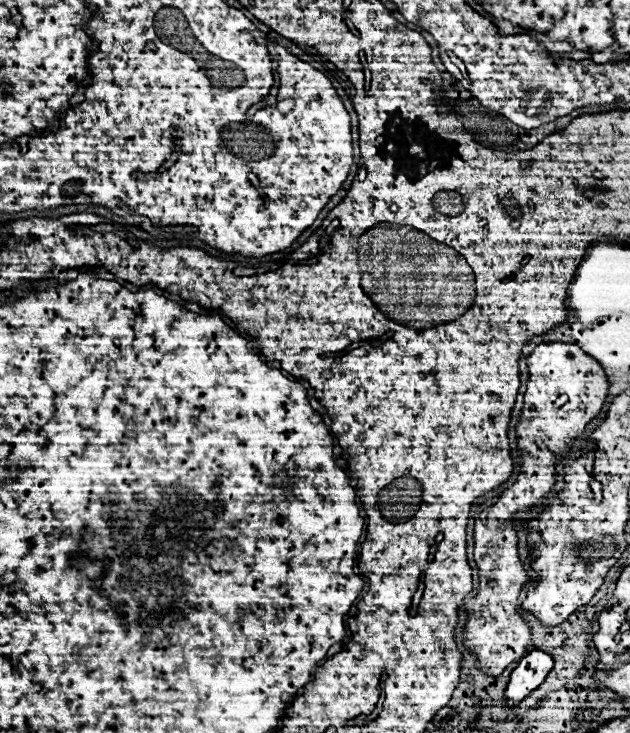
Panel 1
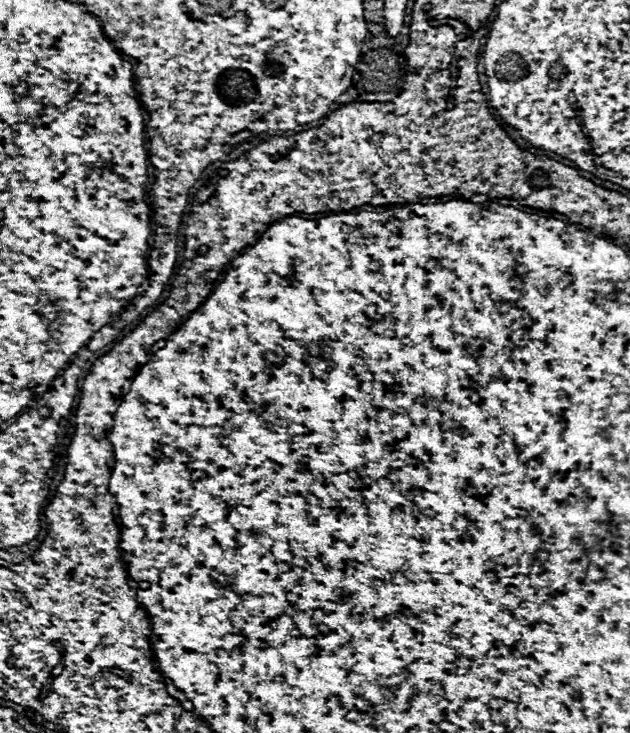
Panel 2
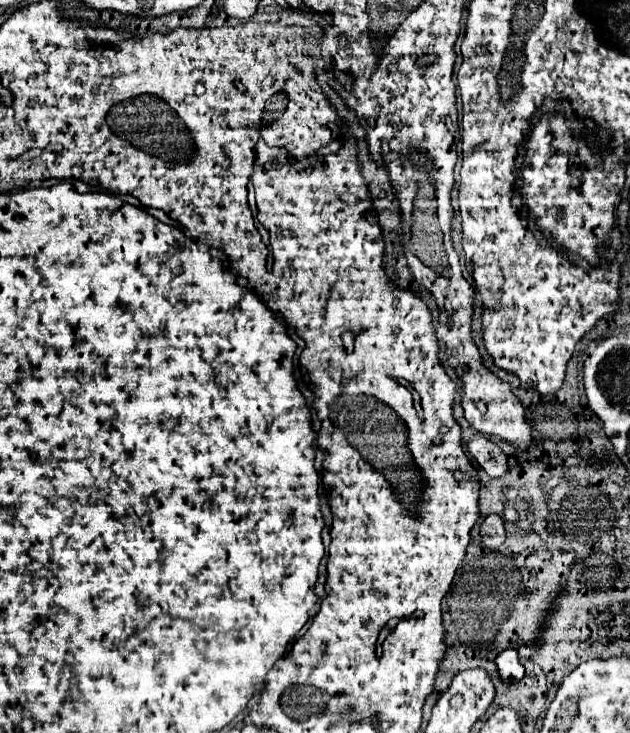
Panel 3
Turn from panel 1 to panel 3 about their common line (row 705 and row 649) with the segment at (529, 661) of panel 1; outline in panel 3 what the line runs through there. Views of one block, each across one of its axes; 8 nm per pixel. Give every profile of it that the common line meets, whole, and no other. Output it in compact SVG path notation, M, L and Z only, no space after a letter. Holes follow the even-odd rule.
M516 648L502 650L496 658L496 666L498 666L498 674L504 682L518 682L524 676L524 666L520 662Z

